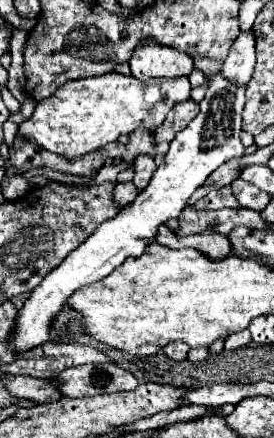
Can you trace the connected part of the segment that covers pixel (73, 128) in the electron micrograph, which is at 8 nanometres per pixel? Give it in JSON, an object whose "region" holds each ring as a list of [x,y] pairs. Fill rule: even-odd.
{"region":[[[107,73],[101,77],[67,81],[53,97],[37,101],[31,119],[19,125],[17,135],[37,143],[41,149],[63,155],[65,159],[75,159],[117,141],[123,133],[129,135],[139,127],[159,127],[179,101],[189,99],[189,93],[191,85],[187,77],[139,81],[133,75]]]}

